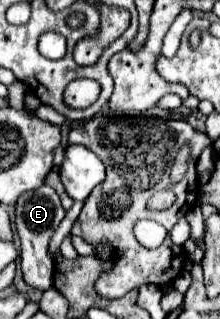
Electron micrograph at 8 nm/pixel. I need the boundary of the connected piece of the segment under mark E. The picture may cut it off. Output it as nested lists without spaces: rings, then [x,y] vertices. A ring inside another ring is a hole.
[[[41,186],[39,190],[27,192],[19,198],[17,206],[17,234],[21,238],[21,270],[23,270],[23,280],[29,288],[33,290],[49,290],[53,288],[53,260],[47,256],[47,244],[59,226],[59,222],[65,216],[65,210],[61,206],[61,200],[57,192],[51,186]]]

